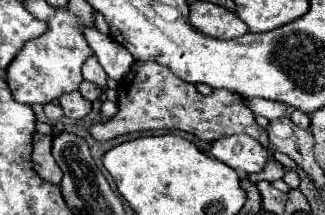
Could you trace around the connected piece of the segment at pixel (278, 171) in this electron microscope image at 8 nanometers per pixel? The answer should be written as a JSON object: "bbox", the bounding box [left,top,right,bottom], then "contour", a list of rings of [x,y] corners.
{"bbox":[247,158,286,183],"contour":[[[273,158],[268,162],[263,171],[259,173],[248,174],[247,178],[254,183],[262,180],[272,182],[278,179],[282,179],[286,171],[286,167]]]}

